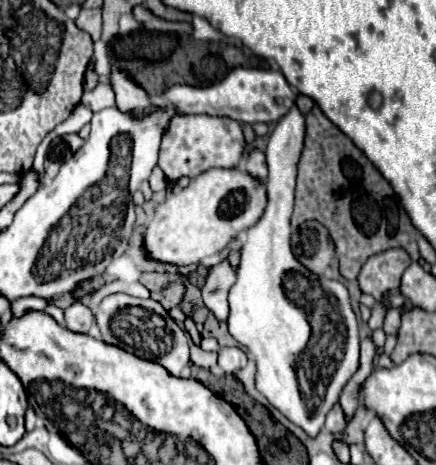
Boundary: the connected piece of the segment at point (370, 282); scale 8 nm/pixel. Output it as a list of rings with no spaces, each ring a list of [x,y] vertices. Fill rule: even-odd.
[[[388,249],[380,255],[372,255],[358,275],[360,289],[374,299],[382,299],[386,291],[400,287],[400,277],[408,265],[410,257],[404,249]]]

